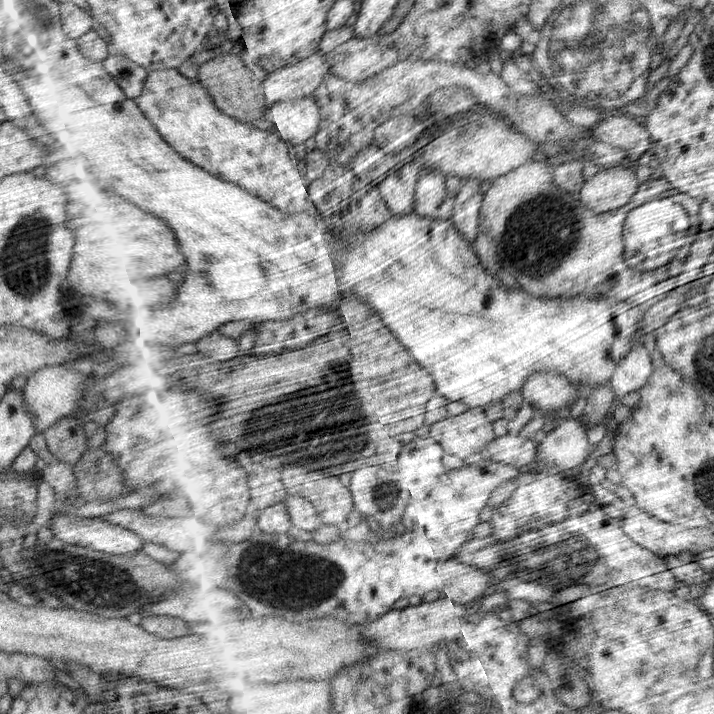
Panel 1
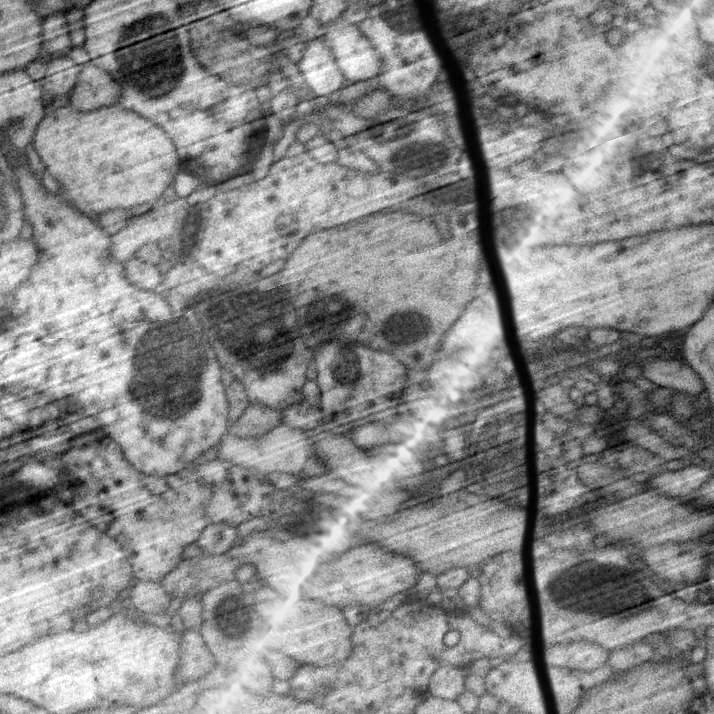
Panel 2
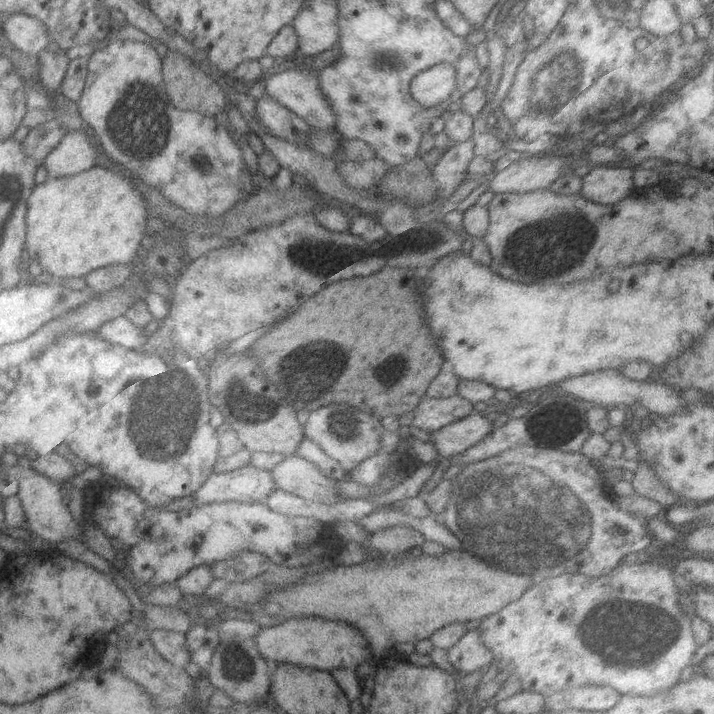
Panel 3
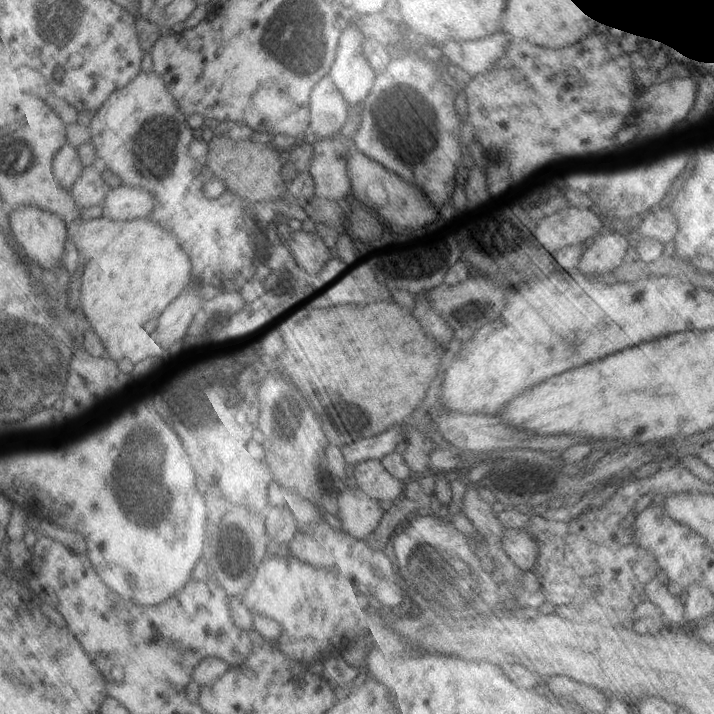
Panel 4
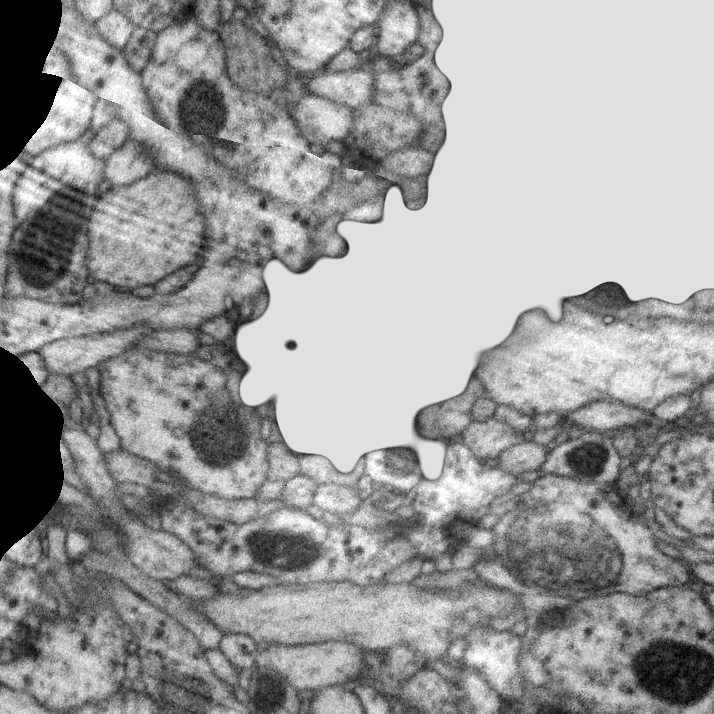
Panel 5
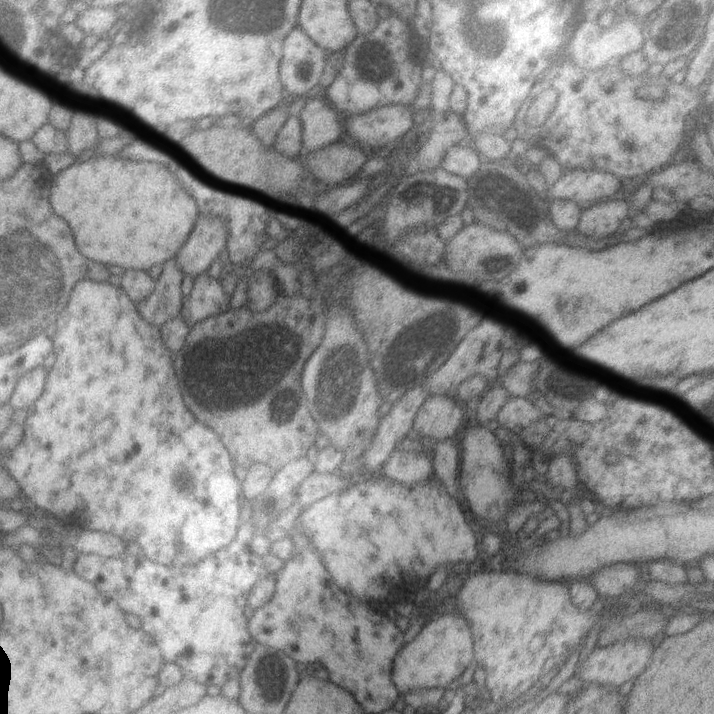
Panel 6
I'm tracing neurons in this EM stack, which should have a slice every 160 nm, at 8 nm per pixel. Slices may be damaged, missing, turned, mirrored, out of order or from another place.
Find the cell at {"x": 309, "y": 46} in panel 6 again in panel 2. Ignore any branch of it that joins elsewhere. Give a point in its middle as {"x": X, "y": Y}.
{"x": 329, "y": 5}

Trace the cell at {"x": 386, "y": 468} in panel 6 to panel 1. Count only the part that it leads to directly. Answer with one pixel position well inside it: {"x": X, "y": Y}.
{"x": 511, "y": 450}

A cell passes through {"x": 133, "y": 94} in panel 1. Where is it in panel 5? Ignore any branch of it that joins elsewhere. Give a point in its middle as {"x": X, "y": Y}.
{"x": 141, "y": 48}

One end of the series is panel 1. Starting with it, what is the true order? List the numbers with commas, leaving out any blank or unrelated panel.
1, 5, 3, 2, 4, 6

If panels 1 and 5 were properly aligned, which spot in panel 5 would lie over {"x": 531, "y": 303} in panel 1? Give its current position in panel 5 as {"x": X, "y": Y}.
{"x": 595, "y": 325}

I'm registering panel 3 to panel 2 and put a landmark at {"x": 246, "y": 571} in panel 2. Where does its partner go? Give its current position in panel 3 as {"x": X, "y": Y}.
{"x": 249, "y": 602}

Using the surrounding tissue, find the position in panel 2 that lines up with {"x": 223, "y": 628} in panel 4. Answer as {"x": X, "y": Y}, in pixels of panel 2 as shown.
{"x": 239, "y": 484}

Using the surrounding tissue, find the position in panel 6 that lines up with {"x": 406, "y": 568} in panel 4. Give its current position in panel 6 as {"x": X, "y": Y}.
{"x": 471, "y": 508}

